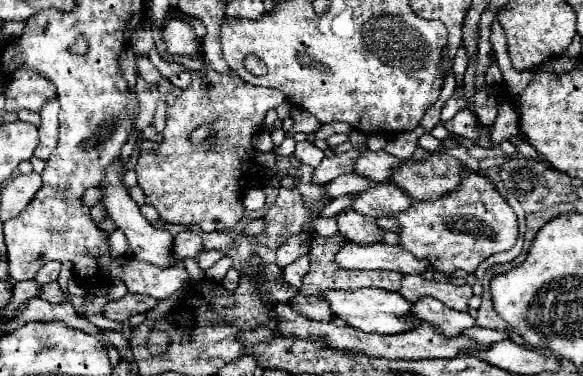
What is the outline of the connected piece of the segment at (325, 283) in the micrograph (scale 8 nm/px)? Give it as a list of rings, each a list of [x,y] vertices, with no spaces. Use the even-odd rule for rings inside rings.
[[[312,237],[310,270],[300,287],[300,295],[316,295],[326,289],[360,289],[360,271],[344,271],[336,265],[334,253],[344,237]]]

